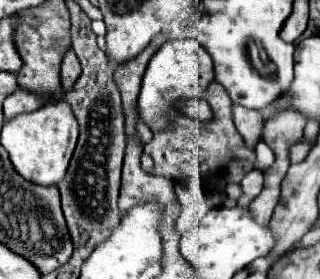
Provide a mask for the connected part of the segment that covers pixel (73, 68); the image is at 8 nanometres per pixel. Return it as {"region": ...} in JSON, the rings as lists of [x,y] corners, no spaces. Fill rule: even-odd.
{"region":[[[70,49],[62,61],[62,91],[66,93],[68,89],[72,89],[72,85],[76,83],[78,75],[80,75],[80,63],[78,63],[78,57],[76,53]]]}

